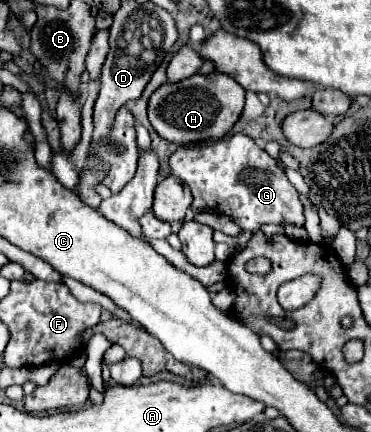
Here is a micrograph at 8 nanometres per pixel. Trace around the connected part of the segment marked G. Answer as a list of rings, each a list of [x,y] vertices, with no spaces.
[[[236,133],[226,139],[218,139],[212,145],[178,147],[170,157],[170,173],[190,187],[194,197],[192,209],[228,215],[244,231],[258,231],[260,225],[264,223],[304,225],[304,205],[300,201],[296,187],[286,179],[286,173],[278,167],[278,161],[272,159],[264,149],[256,147],[256,143],[242,133]]]

